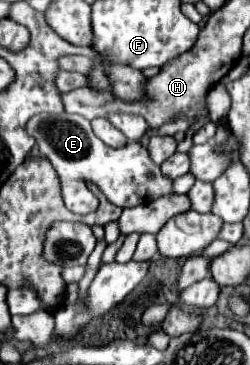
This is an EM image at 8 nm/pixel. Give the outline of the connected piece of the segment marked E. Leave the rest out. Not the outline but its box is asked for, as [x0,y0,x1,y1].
[25,114,173,214]

